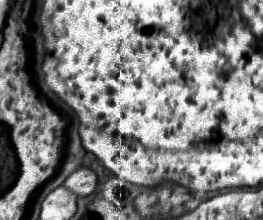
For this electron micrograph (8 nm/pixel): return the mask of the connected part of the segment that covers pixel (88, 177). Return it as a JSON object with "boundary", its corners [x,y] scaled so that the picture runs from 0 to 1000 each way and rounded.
{"boundary":[[[289,768],[251,823],[243,823],[243,850],[266,859],[274,877],[289,886],[350,886],[365,868],[365,841],[373,841],[373,805],[350,768]]]}

